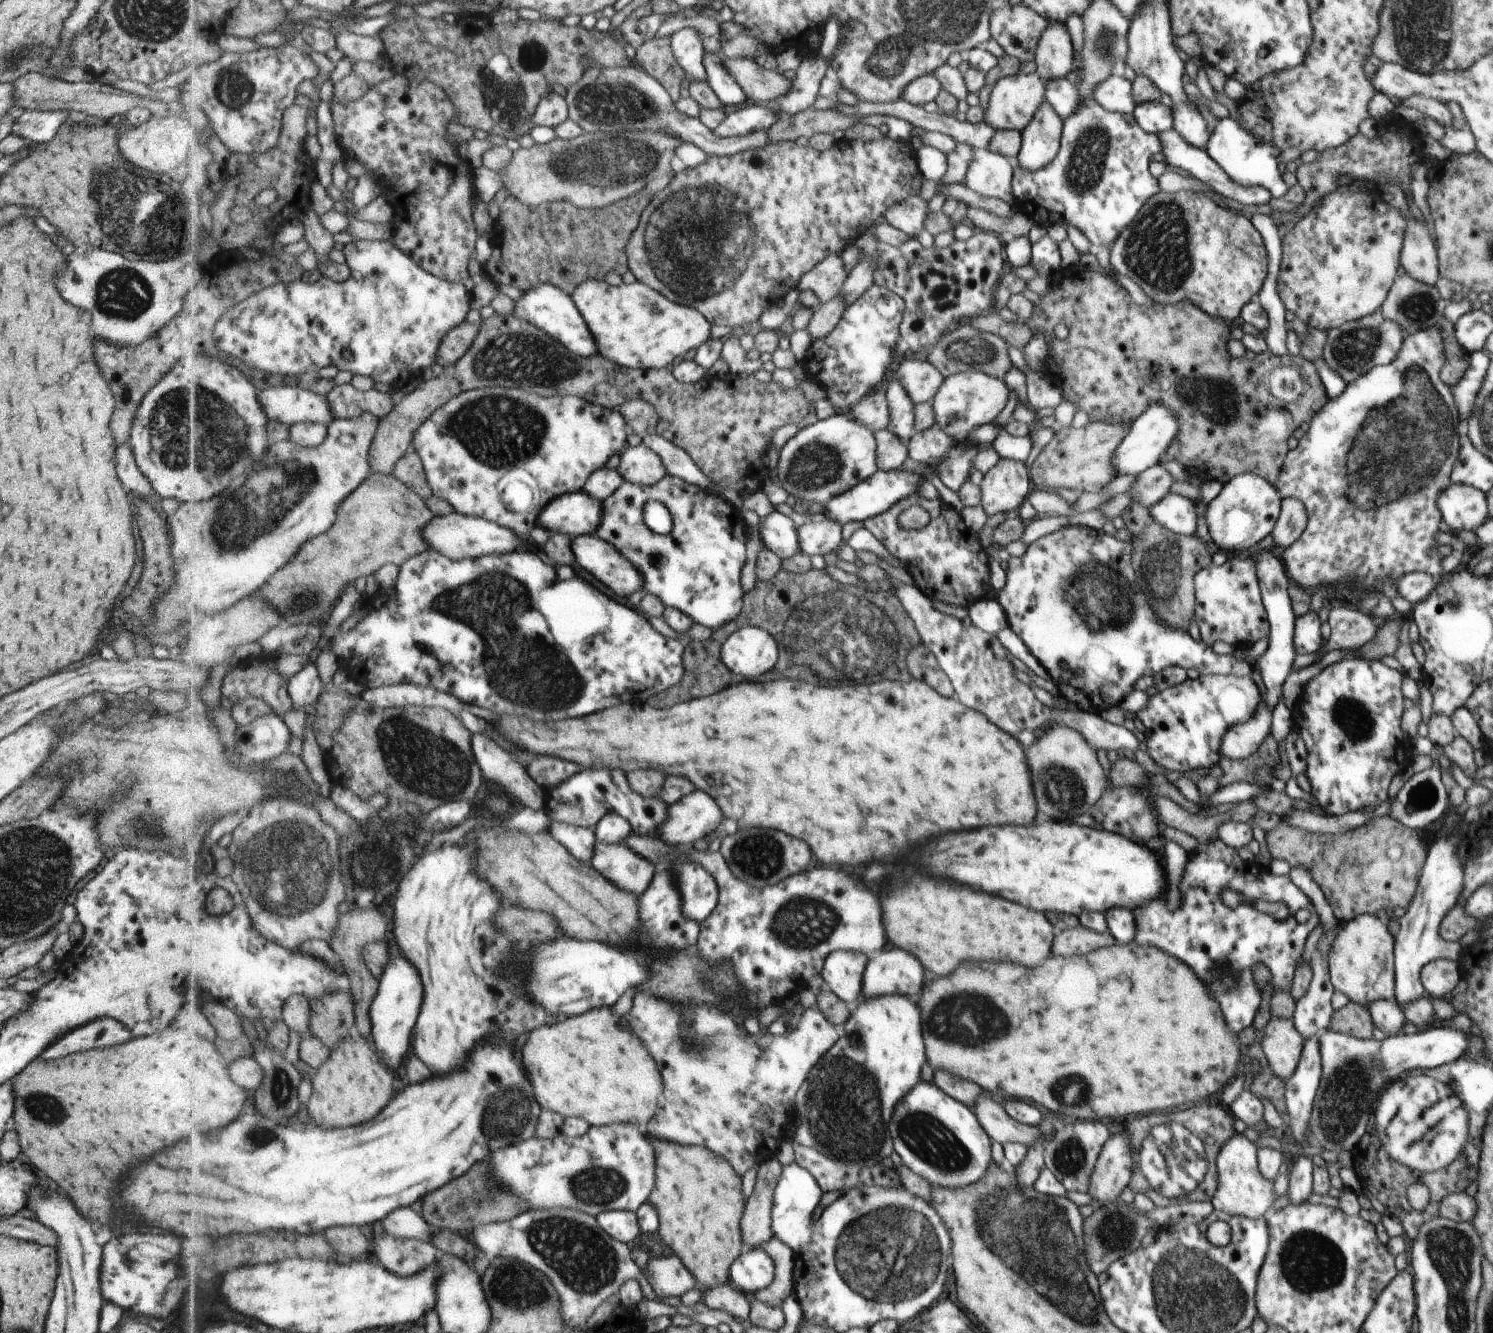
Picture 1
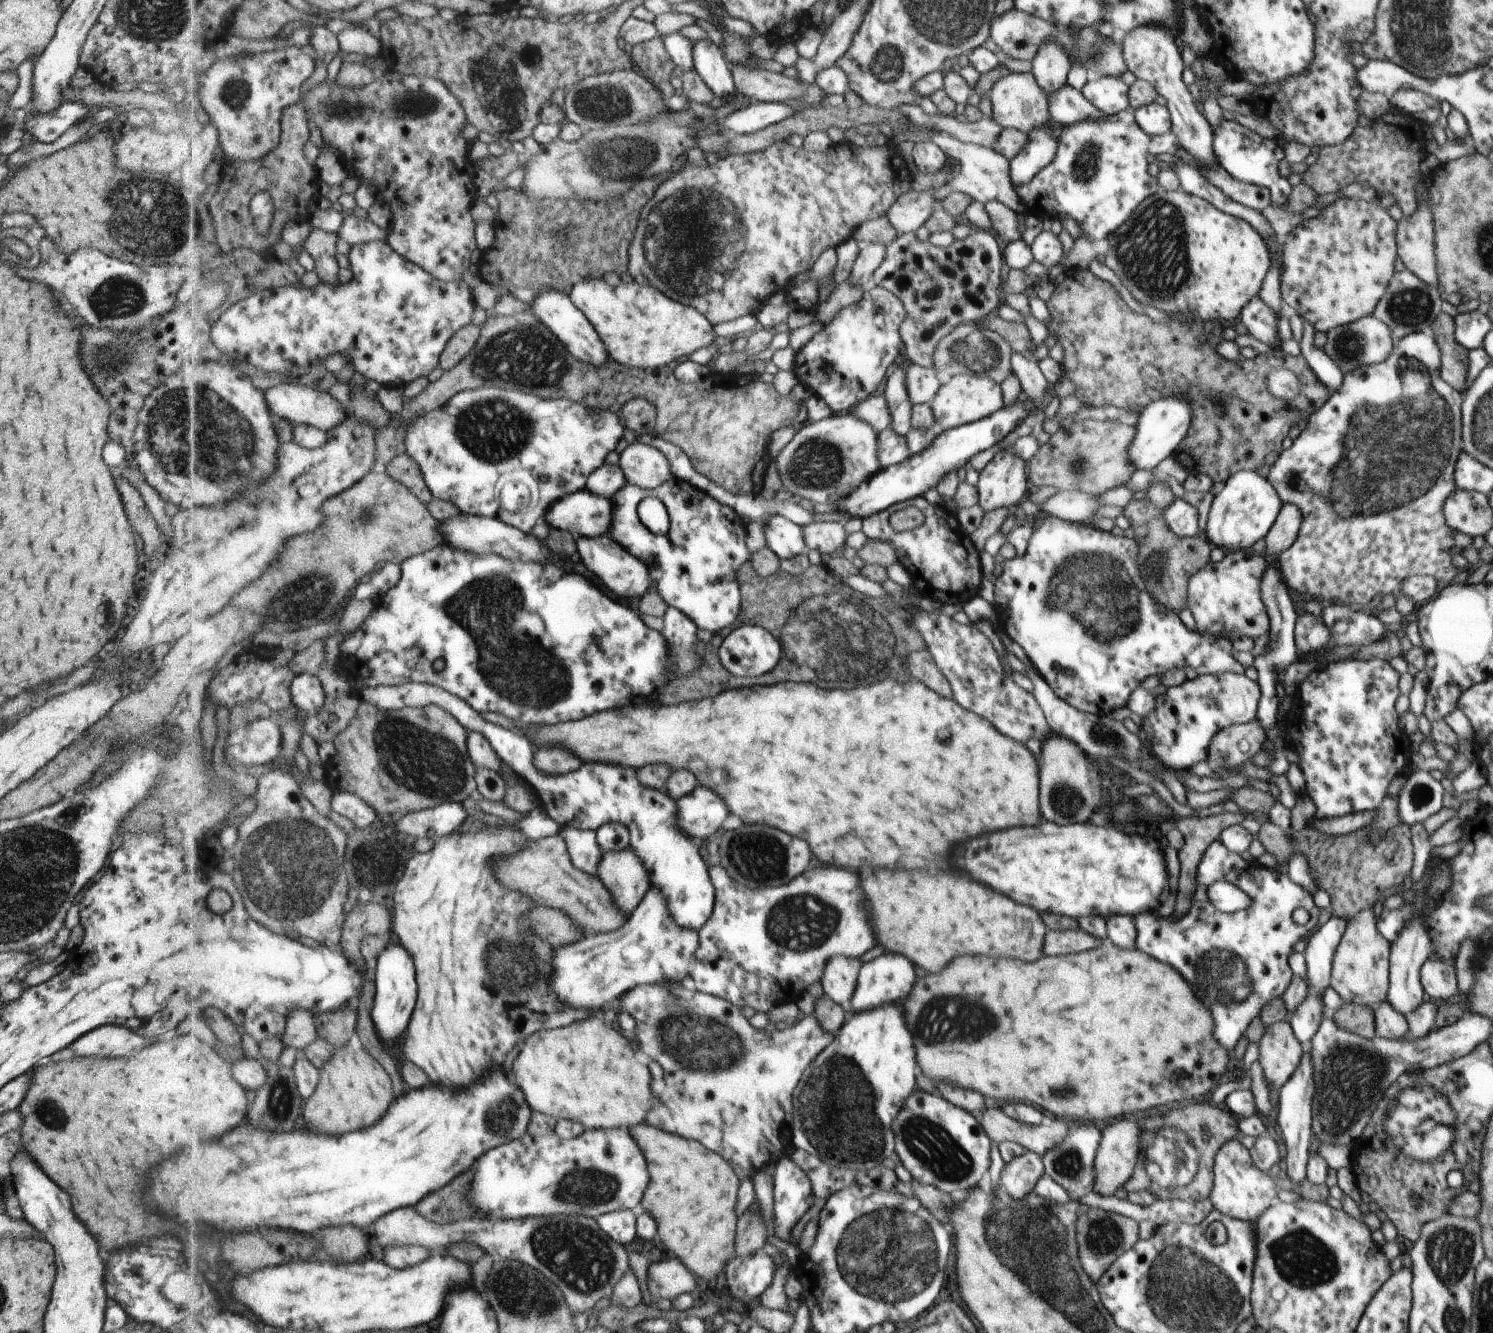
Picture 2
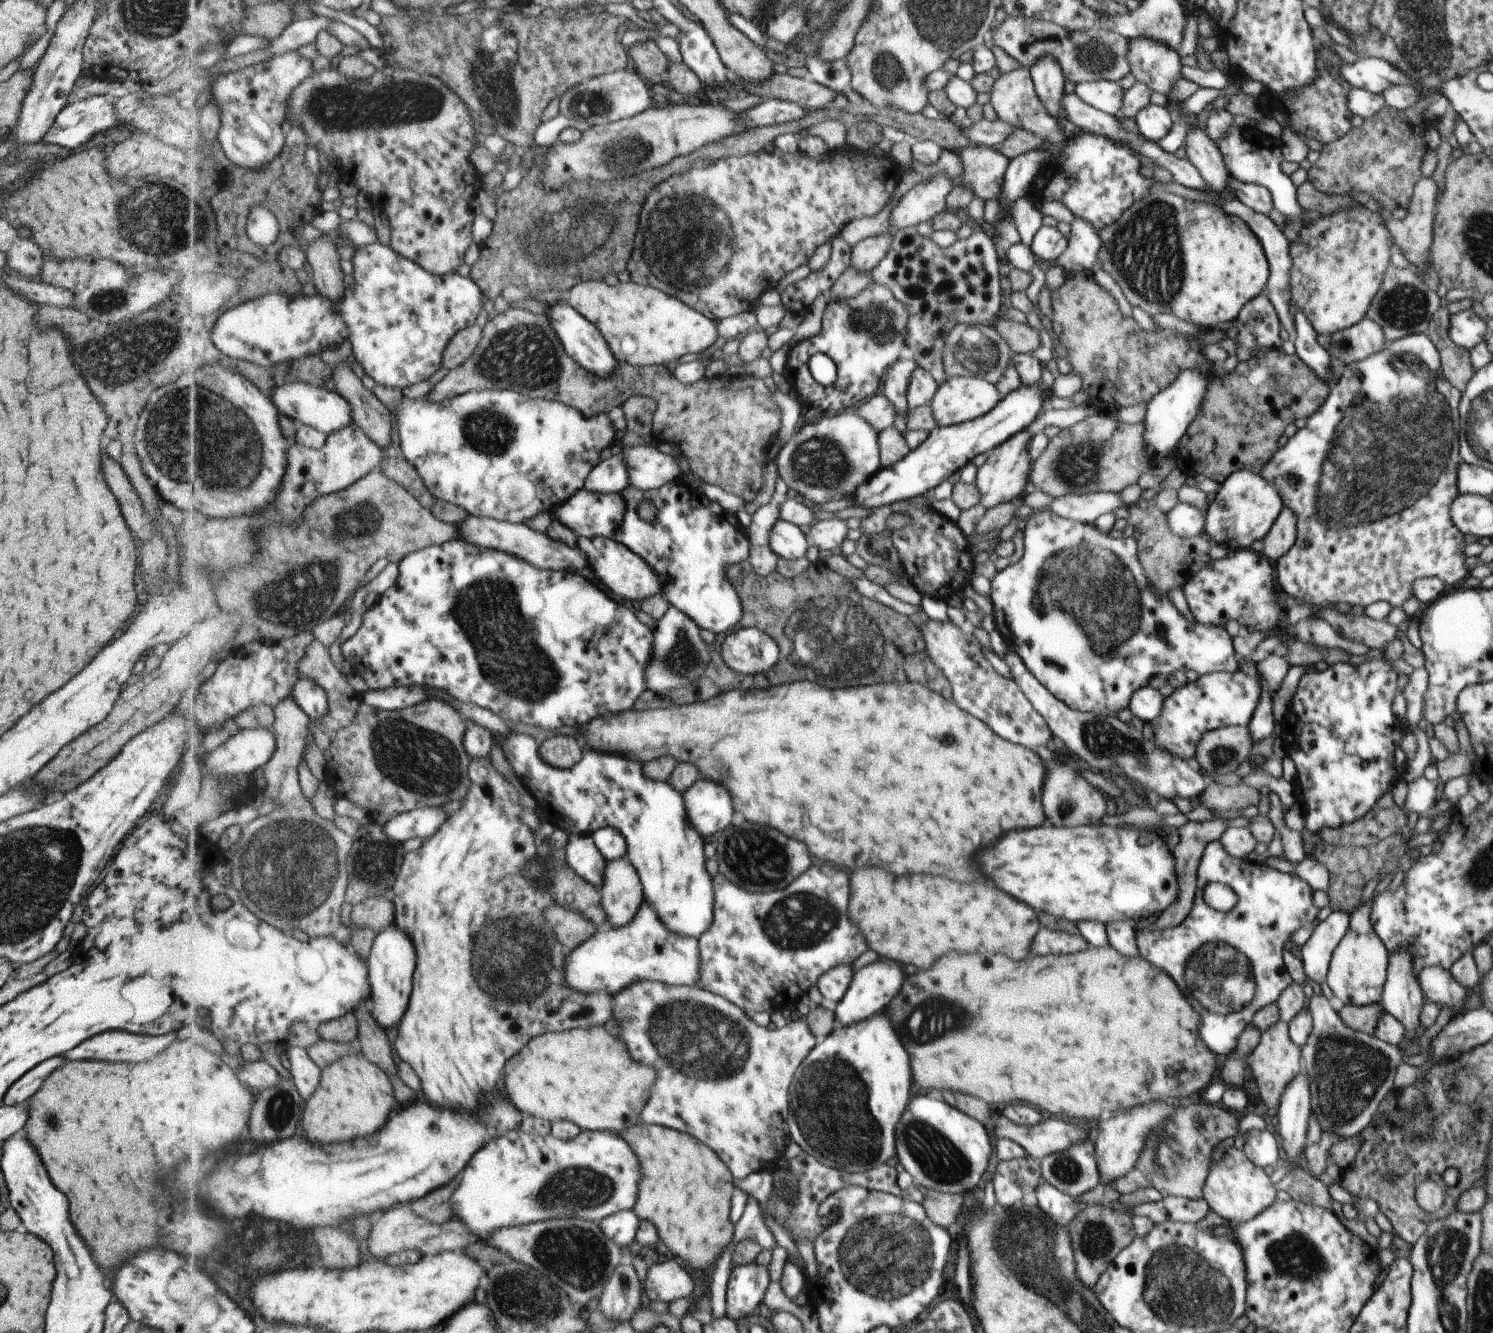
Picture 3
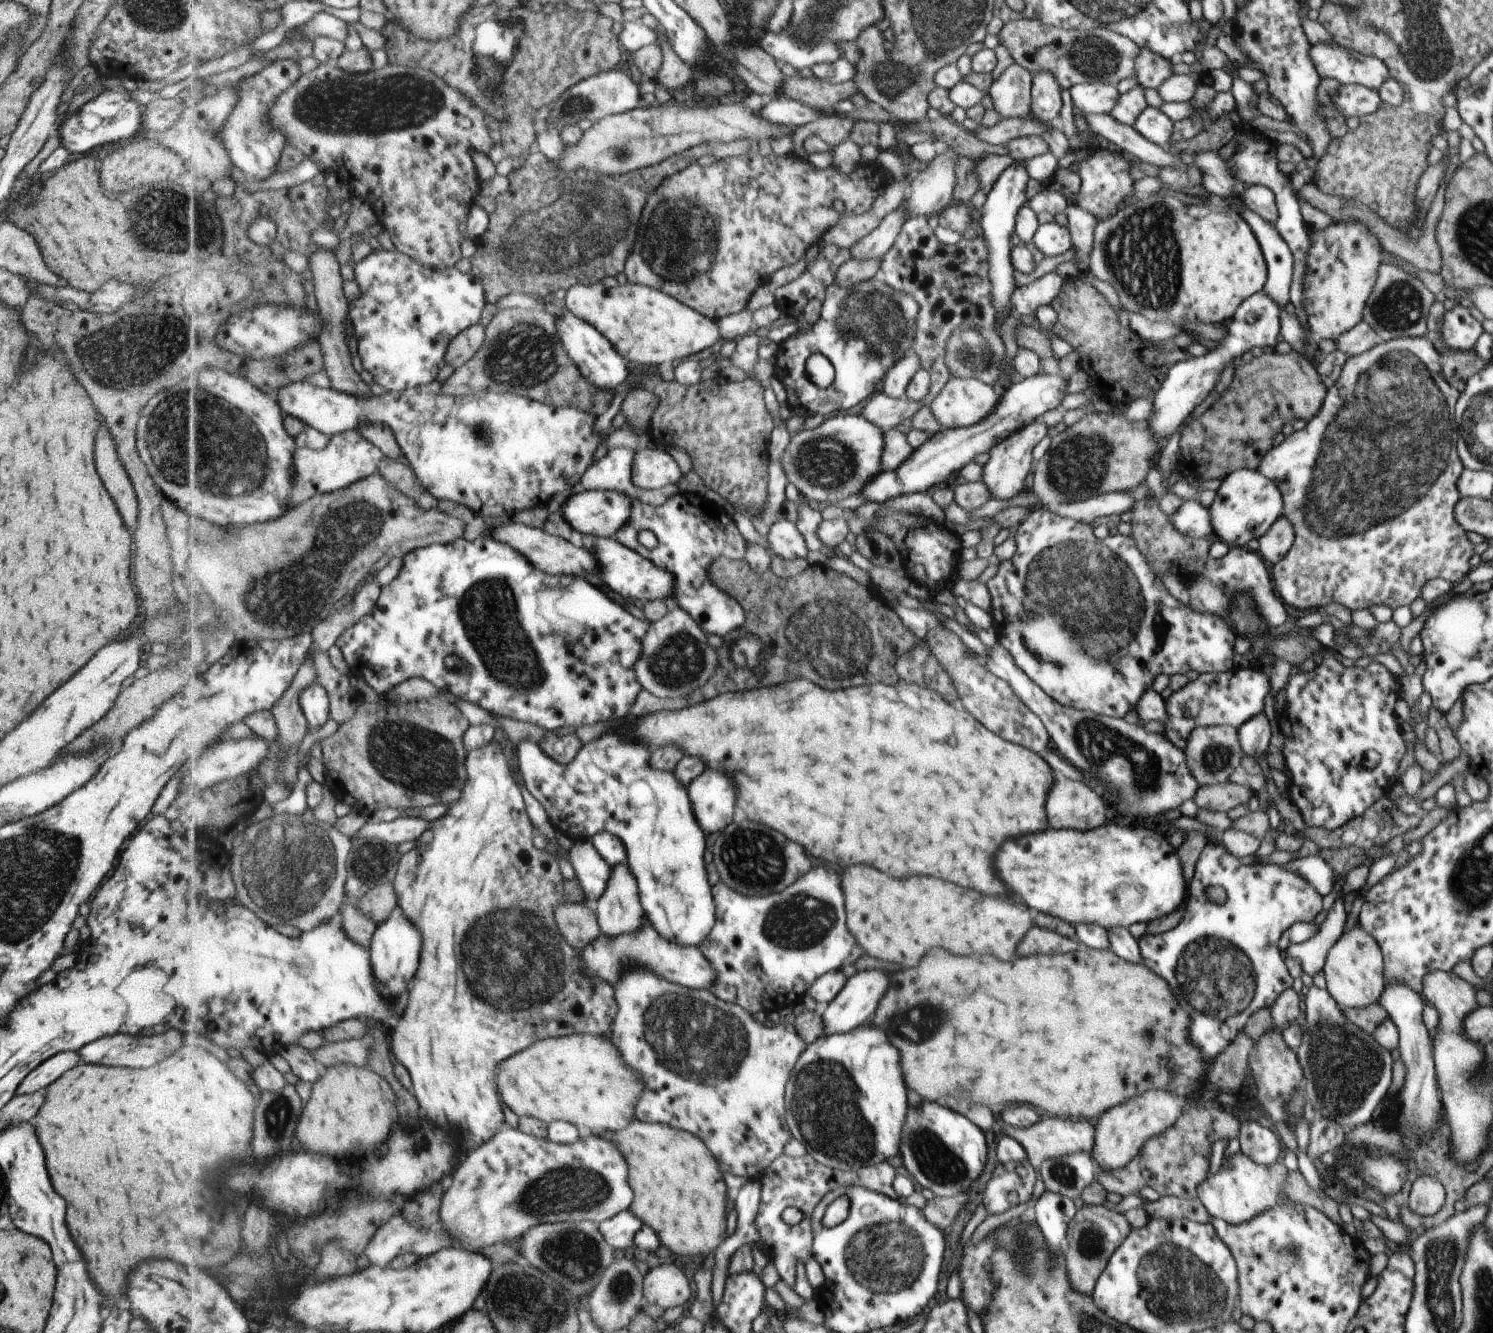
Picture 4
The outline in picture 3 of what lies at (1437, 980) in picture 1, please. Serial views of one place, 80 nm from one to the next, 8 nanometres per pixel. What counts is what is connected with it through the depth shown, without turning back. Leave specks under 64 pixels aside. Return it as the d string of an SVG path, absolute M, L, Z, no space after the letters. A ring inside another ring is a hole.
M1430 966L1430 968L1424 968L1418 978L1428 1000L1432 1000L1442 1007L1452 1008L1455 1015L1464 1012L1466 988L1460 986L1448 969L1444 969L1442 966Z

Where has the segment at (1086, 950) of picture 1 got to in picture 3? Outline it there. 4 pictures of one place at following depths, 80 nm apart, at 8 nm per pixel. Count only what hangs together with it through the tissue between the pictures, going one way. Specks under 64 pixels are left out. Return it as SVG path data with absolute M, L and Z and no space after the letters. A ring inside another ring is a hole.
M1041 927L1035 940L1032 940L1032 950L1034 956L1044 956L1044 954L1066 955L1087 950L1088 941L1083 936L1068 932L1061 932Z

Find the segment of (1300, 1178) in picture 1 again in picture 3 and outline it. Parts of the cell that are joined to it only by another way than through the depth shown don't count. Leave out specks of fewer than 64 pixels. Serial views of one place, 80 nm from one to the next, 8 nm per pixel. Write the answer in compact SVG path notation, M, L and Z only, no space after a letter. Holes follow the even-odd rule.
M1305 1073L1297 1076L1284 1092L1278 1107L1278 1132L1284 1152L1294 1166L1298 1166L1307 1144L1311 1115L1309 1086Z

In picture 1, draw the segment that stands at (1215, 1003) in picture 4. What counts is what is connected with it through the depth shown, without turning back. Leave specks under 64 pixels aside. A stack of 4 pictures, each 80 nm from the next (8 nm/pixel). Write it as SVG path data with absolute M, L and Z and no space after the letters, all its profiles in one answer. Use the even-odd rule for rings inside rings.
M1220 838L1207 840L1204 844L1207 845L1191 853L1186 863L1178 884L1181 903L1176 910L1168 910L1167 896L1164 895L1158 895L1133 910L1136 929L1133 940L1136 944L1155 946L1178 957L1192 967L1202 980L1208 980L1210 984L1205 983L1211 995L1221 1004L1227 1025L1233 1031L1240 1032L1247 1026L1253 1026L1259 1008L1262 1006L1262 990L1256 984L1254 977L1255 964L1264 963L1270 969L1275 992L1290 989L1295 978L1295 968L1300 963L1300 957L1306 948L1306 939L1310 936L1312 929L1320 923L1320 917L1310 897L1288 875L1277 876L1254 859L1242 860L1238 850L1229 847ZM1225 889L1235 890L1241 895L1241 903L1236 908L1230 908L1224 904L1222 893ZM1263 901L1284 903L1291 910L1291 917L1287 921L1278 921L1260 909L1259 904ZM1304 908L1310 912L1310 918L1300 923L1296 920L1295 913Z

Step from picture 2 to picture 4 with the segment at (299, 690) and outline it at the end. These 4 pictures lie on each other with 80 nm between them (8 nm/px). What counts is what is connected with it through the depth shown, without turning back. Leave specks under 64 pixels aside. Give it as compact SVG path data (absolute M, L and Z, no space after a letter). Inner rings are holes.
M316 682L302 691L301 703L309 718L310 731L316 731L331 719L331 696L328 689Z

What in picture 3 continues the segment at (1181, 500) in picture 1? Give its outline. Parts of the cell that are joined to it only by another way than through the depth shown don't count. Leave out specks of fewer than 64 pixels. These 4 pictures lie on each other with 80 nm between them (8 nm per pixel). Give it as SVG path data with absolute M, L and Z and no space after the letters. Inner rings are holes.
M1176 504L1167 517L1170 518L1171 529L1179 537L1196 537L1206 533L1207 518L1200 508L1192 504Z

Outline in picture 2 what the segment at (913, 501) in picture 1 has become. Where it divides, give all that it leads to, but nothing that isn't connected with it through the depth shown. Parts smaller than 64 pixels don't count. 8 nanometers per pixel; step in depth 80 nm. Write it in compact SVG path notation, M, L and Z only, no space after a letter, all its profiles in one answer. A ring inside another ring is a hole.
M916 497L910 500L900 501L889 506L878 514L862 519L861 530L873 541L890 543L899 562L909 572L911 583L922 597L949 605L962 605L975 597L980 588L980 552L972 546L970 536L963 528L960 528L958 520L952 514L946 514L946 507L932 506L924 497ZM908 506L916 506L926 516L925 523L919 528L909 531L891 532L888 518L904 510Z

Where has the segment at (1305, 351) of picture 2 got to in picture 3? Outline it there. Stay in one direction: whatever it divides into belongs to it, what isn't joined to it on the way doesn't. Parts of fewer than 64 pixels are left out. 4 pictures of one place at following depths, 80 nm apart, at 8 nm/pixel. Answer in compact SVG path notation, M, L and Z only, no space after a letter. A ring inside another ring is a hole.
M1298 309L1294 315L1296 324L1296 355L1321 379L1336 380L1330 366L1331 355L1317 342L1316 330L1308 318Z

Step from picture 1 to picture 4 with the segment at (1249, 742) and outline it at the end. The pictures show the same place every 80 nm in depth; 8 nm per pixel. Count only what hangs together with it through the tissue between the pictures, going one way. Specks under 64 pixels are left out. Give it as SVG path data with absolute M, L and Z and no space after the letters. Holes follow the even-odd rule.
M1213 725L1200 726L1188 736L1188 743L1184 746L1187 765L1190 766L1192 776L1199 782L1199 786L1222 784L1230 780L1230 776L1240 767L1242 748L1238 742L1238 730L1234 726Z

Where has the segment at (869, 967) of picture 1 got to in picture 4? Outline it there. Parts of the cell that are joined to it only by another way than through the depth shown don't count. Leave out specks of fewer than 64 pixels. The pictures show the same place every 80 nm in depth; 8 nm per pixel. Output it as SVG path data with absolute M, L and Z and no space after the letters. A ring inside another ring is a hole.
M864 970L857 972L849 978L846 988L838 994L838 998L829 1004L828 1008L824 1010L822 1018L824 1018L824 1028L826 1028L826 1035L848 1034L854 1028L867 1024L874 1018L874 1012L880 1004L880 1000L886 996L890 986L890 976L882 970Z

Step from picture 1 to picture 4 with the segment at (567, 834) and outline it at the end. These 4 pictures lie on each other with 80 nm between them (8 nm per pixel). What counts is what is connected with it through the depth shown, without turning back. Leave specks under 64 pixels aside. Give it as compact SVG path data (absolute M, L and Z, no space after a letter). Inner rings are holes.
M580 840L570 850L576 876L582 881L587 892L587 900L595 905L606 894L614 868L598 852L591 840Z

